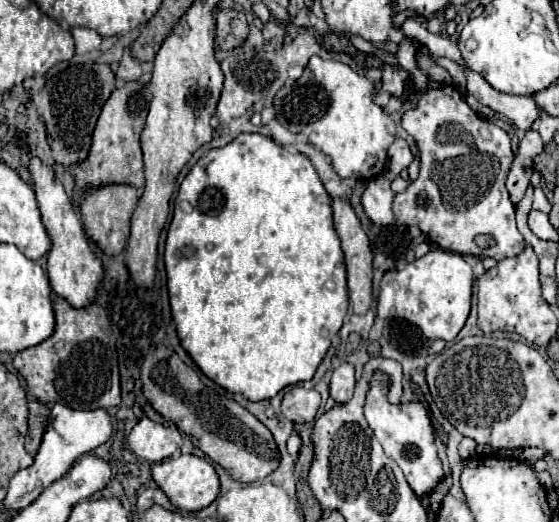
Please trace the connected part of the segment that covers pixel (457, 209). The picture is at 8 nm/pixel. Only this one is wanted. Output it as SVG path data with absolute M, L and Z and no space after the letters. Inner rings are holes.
M441 85L429 93L423 93L417 107L403 113L403 129L413 135L419 147L421 171L415 181L407 185L403 193L397 193L393 199L393 213L405 225L417 225L427 239L437 243L441 249L477 255L477 257L493 257L497 261L505 257L517 257L527 241L515 227L515 207L509 199L509 191L505 187L509 167L515 159L511 151L511 141L507 131L497 127L493 121L481 119L463 99L463 95L453 85ZM487 233L495 239L495 245L489 249L479 249L473 243L475 235Z

